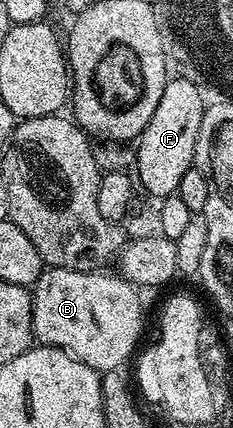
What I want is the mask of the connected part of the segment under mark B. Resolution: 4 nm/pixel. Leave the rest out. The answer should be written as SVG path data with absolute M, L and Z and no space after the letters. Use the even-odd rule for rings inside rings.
M51 267L45 268L44 272L40 274L40 278L36 280L34 288L31 290L32 294L32 335L39 344L53 345L55 349L65 349L72 357L76 357L82 363L89 365L91 369L103 371L106 369L119 369L125 363L124 360L131 355L136 349L136 344L140 341L140 332L144 329L144 313L140 310L140 297L137 286L132 282L124 280L119 275L104 273L108 271L89 271L83 273L77 269L53 269Z

